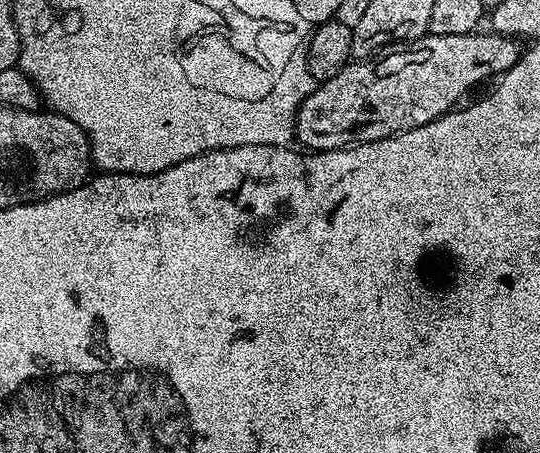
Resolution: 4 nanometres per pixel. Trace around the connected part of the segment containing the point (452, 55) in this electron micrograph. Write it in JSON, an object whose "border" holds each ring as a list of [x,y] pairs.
{"border":[[[490,30],[414,37],[402,46],[392,47],[374,58],[367,58],[362,62],[348,62],[336,76],[322,81],[299,107],[299,113],[295,116],[293,136],[303,143],[300,145],[304,149],[328,152],[334,148],[349,148],[353,144],[377,142],[381,138],[395,136],[410,128],[425,126],[438,116],[452,111],[462,101],[459,99],[470,88],[477,87],[482,80],[487,80],[490,76],[502,76],[519,61],[520,55],[521,44],[516,37],[502,36],[500,32]]]}

